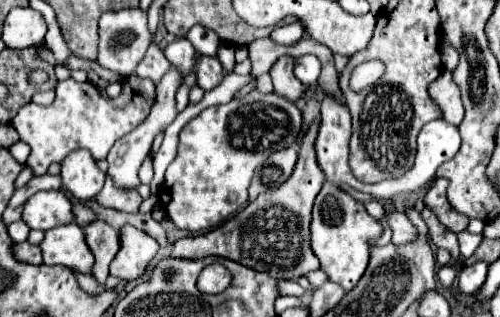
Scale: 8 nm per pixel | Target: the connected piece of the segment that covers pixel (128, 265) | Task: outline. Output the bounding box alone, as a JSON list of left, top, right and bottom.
[110,225,158,281]

